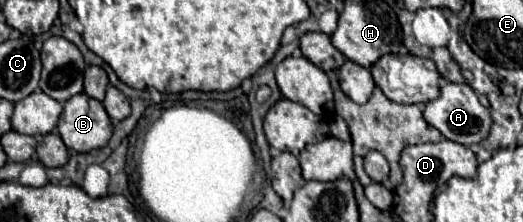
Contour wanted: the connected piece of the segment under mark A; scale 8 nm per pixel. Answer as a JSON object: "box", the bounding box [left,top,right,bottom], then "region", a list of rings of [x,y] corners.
{"box":[424,83,492,147],"region":[[[444,83],[440,89],[440,97],[426,103],[424,119],[432,127],[436,127],[446,139],[468,145],[468,147],[484,141],[492,127],[490,111],[478,101],[478,95],[474,93],[474,89],[468,83]]]}

